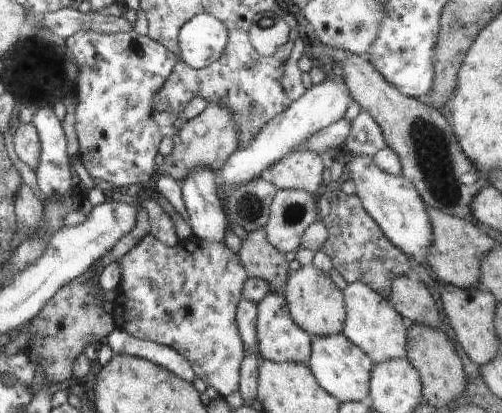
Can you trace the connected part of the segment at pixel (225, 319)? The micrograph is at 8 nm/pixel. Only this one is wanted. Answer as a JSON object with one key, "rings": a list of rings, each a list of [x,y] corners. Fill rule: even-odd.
{"rings":[[[149,233],[120,259],[123,272],[112,312],[115,327],[176,350],[191,363],[196,378],[215,388],[221,397],[239,392],[239,366],[246,350],[235,315],[248,276],[238,254],[226,244],[203,242],[195,234],[170,247]]]}

